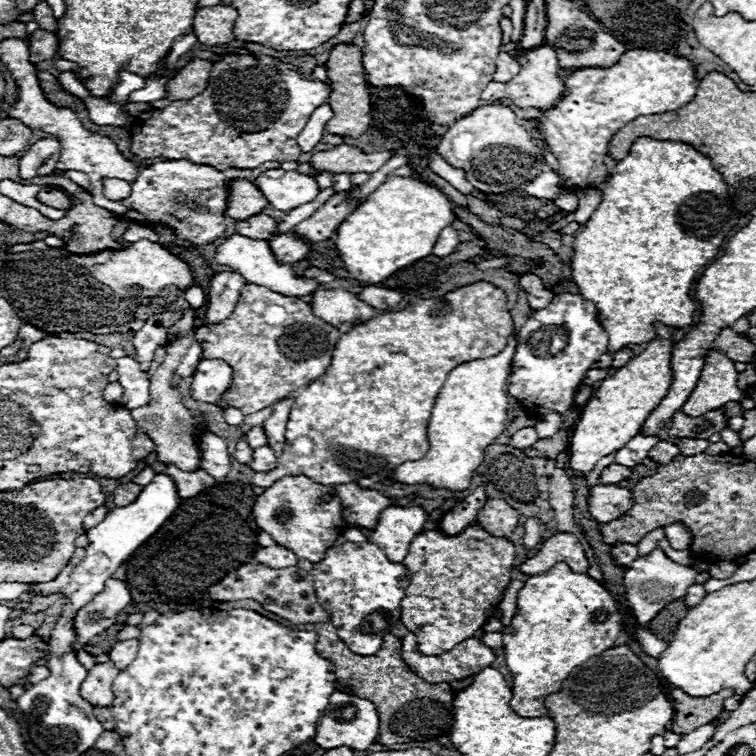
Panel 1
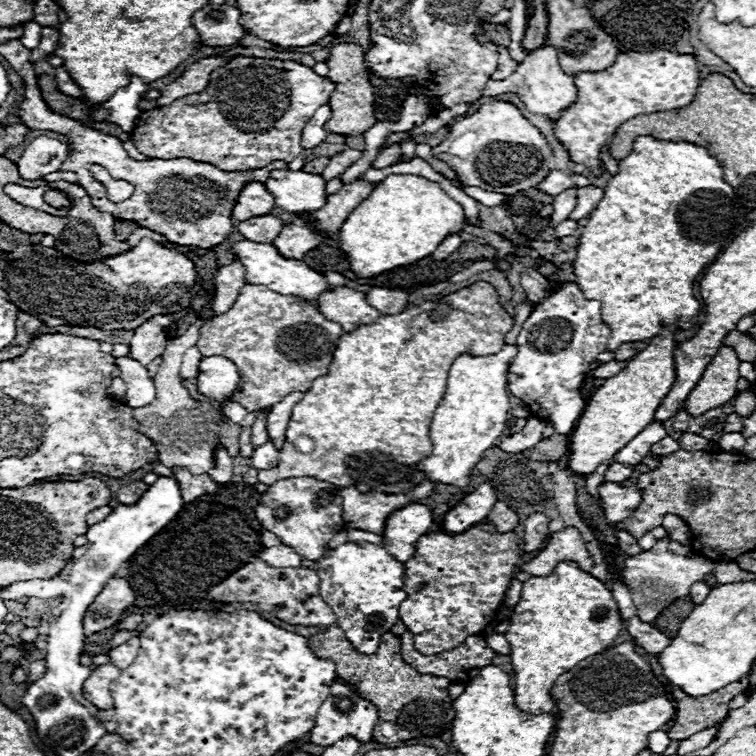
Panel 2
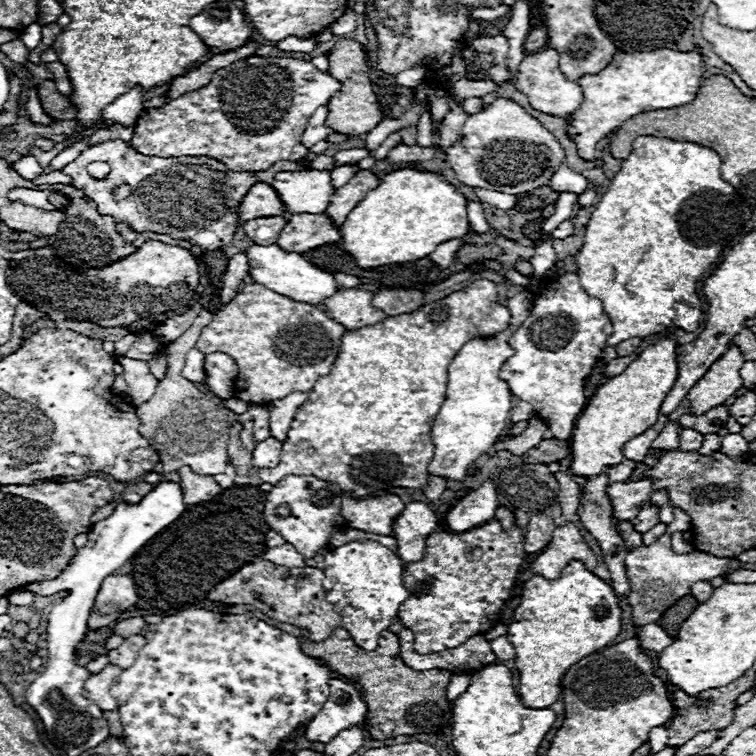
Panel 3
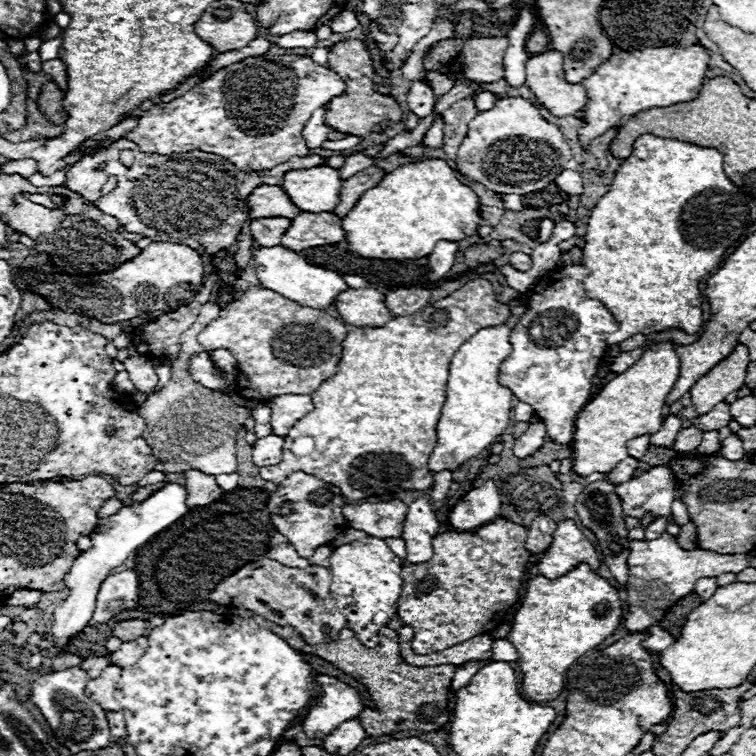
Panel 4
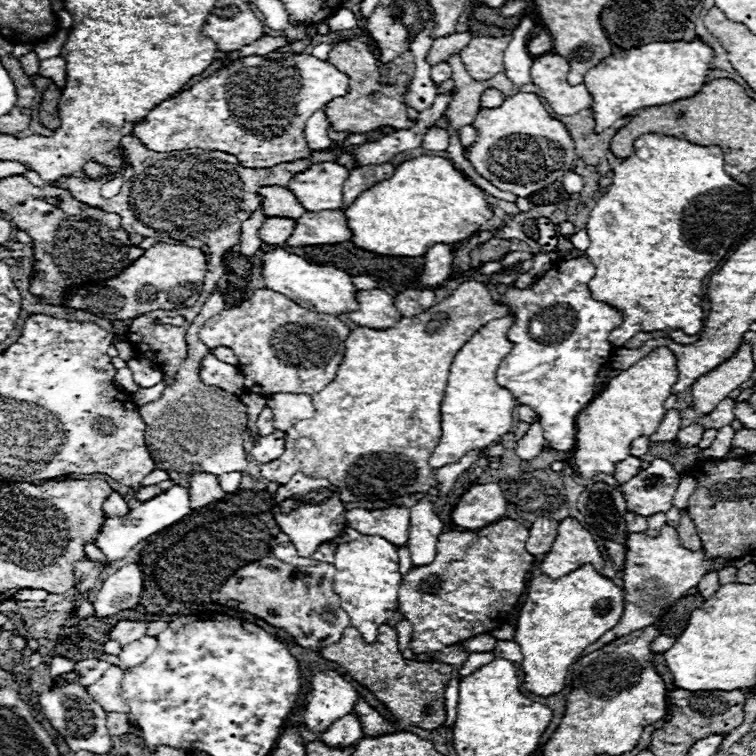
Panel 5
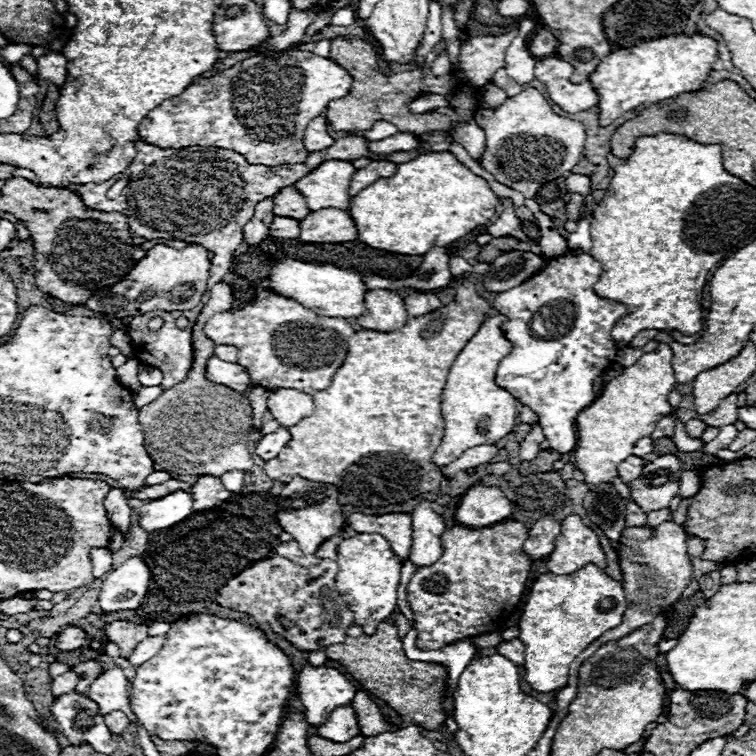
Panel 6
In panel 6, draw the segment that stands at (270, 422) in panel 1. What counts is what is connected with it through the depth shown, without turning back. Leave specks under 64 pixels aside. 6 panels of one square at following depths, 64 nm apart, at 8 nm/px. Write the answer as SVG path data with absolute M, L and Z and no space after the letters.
M274 390L268 396L268 410L280 426L290 428L302 418L314 414L314 400L300 390Z

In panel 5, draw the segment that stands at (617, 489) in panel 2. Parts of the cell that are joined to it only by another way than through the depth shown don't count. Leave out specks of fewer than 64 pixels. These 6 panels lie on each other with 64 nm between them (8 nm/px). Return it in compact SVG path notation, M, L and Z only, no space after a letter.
M656 458L646 470L620 484L620 490L624 494L628 510L640 516L652 516L656 512L670 510L678 482L678 472L666 460Z

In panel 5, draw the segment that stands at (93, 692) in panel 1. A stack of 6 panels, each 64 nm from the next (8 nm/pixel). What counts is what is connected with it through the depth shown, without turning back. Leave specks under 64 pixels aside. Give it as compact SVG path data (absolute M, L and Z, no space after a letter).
M110 666L102 678L88 686L88 694L96 700L106 712L128 712L128 706L118 698L118 688L122 682L124 670L118 666Z

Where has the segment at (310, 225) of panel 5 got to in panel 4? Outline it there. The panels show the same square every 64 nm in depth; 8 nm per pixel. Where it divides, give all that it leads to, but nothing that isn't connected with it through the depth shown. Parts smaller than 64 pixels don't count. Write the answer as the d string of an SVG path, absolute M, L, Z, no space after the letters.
M300 212L296 218L292 218L290 228L282 236L282 246L294 252L324 246L324 244L336 244L344 240L344 230L340 224L340 218L332 212Z

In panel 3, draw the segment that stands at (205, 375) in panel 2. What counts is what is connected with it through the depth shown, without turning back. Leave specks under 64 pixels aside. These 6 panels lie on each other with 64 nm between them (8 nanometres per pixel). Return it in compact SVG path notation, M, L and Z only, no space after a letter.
M214 352L204 358L204 370L206 370L206 388L222 400L232 398L234 380L238 378L236 362L224 352Z

